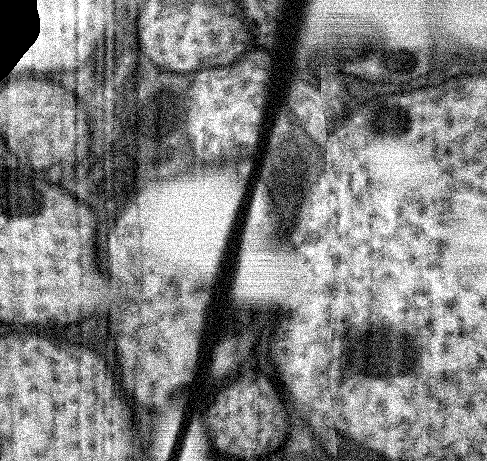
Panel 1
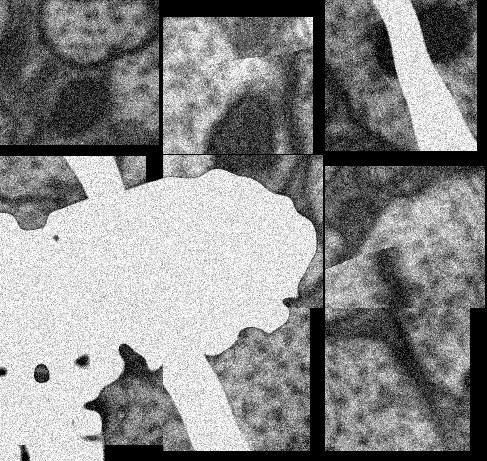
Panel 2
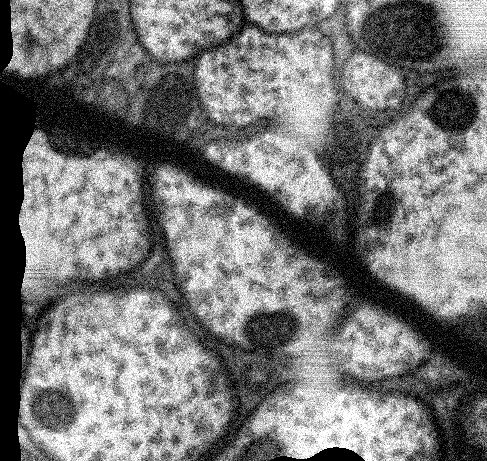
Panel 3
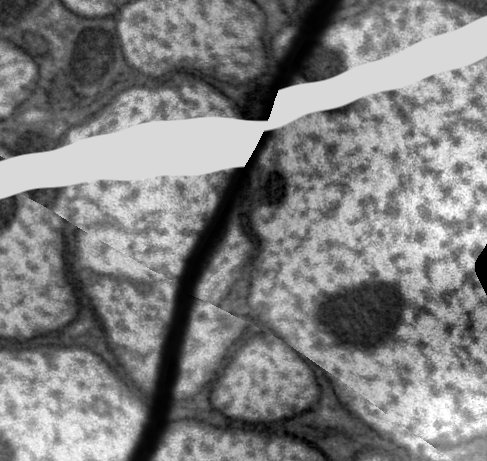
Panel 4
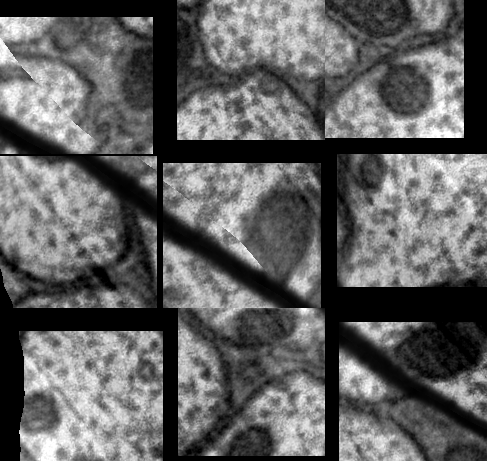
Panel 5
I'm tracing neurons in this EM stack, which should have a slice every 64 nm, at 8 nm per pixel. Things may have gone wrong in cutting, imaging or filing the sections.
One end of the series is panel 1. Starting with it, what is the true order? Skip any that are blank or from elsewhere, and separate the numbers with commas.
1, 2, 3, 4, 5

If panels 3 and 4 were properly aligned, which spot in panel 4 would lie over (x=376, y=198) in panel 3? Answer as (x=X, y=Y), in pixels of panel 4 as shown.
(x=264, y=180)

